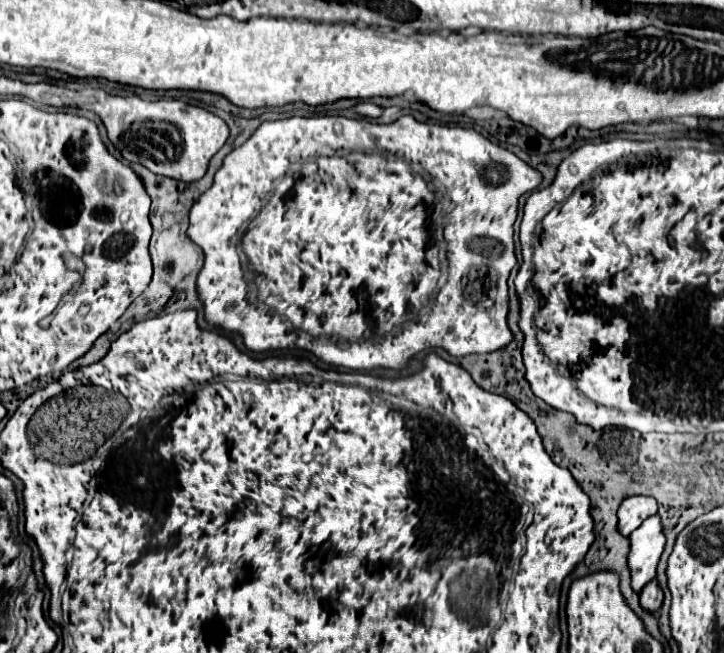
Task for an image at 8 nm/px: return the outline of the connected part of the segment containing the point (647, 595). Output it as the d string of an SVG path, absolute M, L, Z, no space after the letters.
M653 579L653 583L649 583L649 587L645 587L645 591L641 591L639 601L641 601L641 607L645 611L649 611L649 613L655 613L661 607L661 603L663 603L663 591L659 589L655 579Z

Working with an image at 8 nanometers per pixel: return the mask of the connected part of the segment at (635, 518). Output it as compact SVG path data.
M627 497L619 507L619 533L623 537L629 537L633 529L637 529L647 517L657 515L657 501L653 497Z

